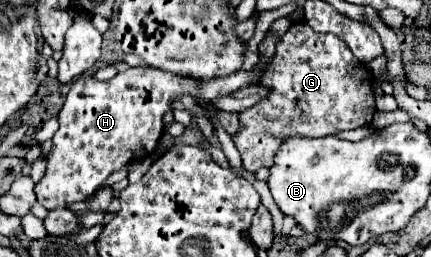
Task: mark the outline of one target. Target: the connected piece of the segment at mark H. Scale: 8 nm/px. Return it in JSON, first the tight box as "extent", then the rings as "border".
{"extent":[36,63,270,209],"border":[[[264,63],[262,69],[252,67],[246,73],[238,71],[210,81],[182,77],[150,67],[126,69],[106,83],[100,83],[94,77],[76,79],[58,115],[60,129],[52,139],[52,151],[46,155],[46,173],[36,183],[38,203],[46,209],[58,209],[68,207],[74,201],[84,201],[114,171],[140,157],[148,157],[154,151],[164,133],[162,117],[166,111],[172,111],[174,99],[192,95],[202,97],[208,103],[216,97],[232,95],[244,87],[260,85],[264,73],[268,73],[268,65],[270,63]]]}

